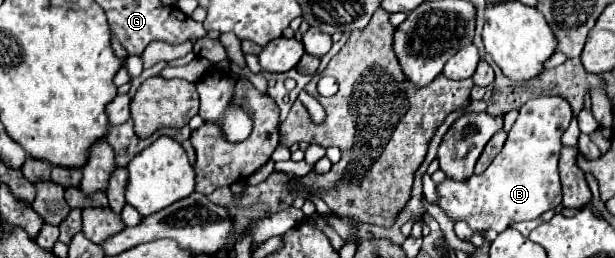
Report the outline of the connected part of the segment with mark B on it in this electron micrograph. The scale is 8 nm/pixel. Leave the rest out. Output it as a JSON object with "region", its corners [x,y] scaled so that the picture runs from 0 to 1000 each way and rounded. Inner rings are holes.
{"region":[[[872,376],[852,399],[842,430],[842,461],[826,516],[820,578],[810,593],[810,609],[797,632],[797,647],[784,678],[767,678],[761,702],[735,702],[722,694],[712,717],[715,748],[715,802],[728,826],[735,857],[754,849],[767,895],[790,895],[803,888],[816,903],[823,880],[846,864],[846,857],[862,857],[878,841],[885,818],[901,810],[914,779],[914,733],[911,733],[911,686],[907,686],[907,609],[911,609],[911,531],[927,484],[927,407],[924,391],[911,376]]]}

